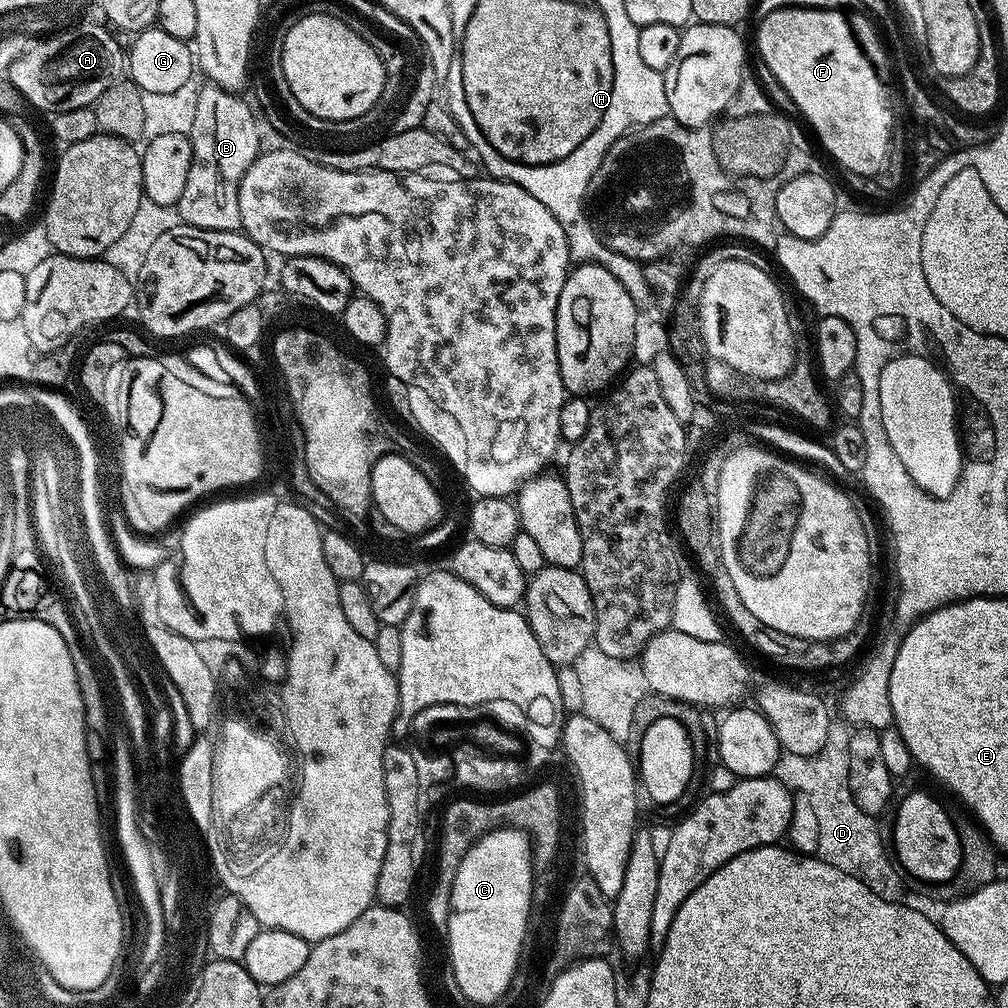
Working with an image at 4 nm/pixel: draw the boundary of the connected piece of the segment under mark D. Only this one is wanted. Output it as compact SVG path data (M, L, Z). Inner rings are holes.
M833 723L832 729L828 731L826 746L822 746L822 750L818 754L795 761L797 770L804 776L794 777L793 780L790 780L790 784L797 793L803 794L810 800L818 816L817 853L819 859L858 878L870 891L878 894L878 898L898 904L901 903L903 896L900 895L904 892L903 886L900 885L901 873L886 847L885 837L883 840L879 830L872 825L873 817L869 813L863 812L858 806L858 802L854 802L852 791L848 785L849 735L849 729L843 723Z

